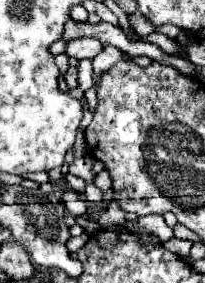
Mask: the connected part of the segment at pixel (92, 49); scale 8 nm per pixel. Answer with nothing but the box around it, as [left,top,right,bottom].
[64,38,102,60]

